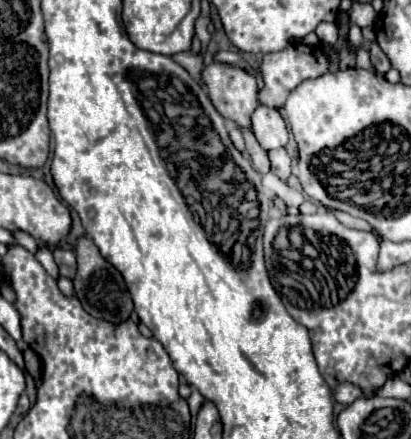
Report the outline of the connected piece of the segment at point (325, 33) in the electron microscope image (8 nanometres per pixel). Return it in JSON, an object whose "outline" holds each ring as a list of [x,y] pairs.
{"outline":[[[322,22],[322,24],[316,28],[316,36],[318,36],[322,42],[326,42],[326,44],[334,44],[336,38],[338,38],[338,28],[336,28],[336,24],[332,24],[332,22]]]}

